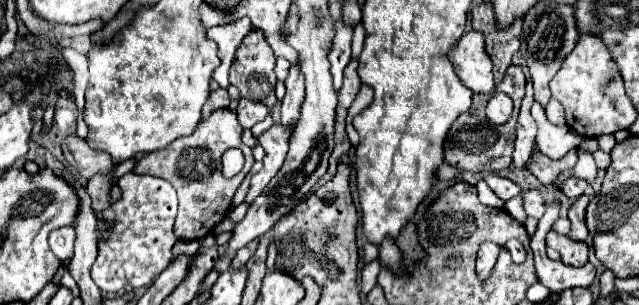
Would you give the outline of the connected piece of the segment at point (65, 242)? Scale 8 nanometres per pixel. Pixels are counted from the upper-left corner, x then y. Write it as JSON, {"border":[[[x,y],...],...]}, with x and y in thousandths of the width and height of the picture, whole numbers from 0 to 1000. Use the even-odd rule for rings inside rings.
{"border":[[[108,734],[105,748],[89,748],[77,774],[77,807],[89,846],[99,859],[114,839],[114,793],[117,793],[117,748]]]}

